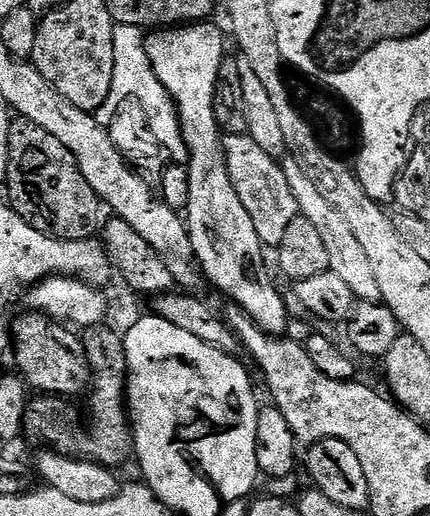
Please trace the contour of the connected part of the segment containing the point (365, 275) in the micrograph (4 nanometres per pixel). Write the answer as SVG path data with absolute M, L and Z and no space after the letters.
M285 162L283 168L286 181L290 185L290 193L294 193L297 212L304 215L306 221L310 221L310 225L314 225L314 229L318 229L318 233L326 245L326 253L330 256L328 270L333 271L338 278L343 280L343 283L347 284L347 288L357 300L365 303L381 302L378 281L374 278L374 269L371 268L370 261L366 258L362 244L355 239L353 231L350 230L350 225L346 225L346 221L342 221L342 213L338 213L338 209L334 209L326 201L326 197L322 197L322 193L318 193L318 187L314 185L314 181L310 181L310 177L306 177L306 173L302 173L302 169L297 167L295 162Z

